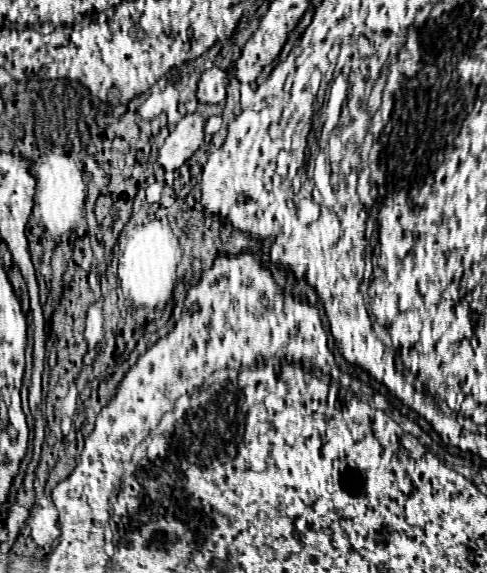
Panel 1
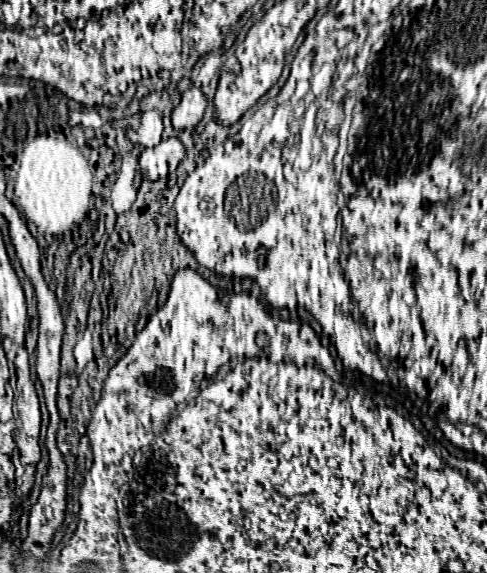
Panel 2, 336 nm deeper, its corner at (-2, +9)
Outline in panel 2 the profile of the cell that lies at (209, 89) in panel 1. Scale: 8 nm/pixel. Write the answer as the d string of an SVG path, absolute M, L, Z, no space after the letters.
M189 88L179 106L173 108L173 114L171 114L171 124L175 130L187 130L187 128L195 128L203 114L205 114L205 108L207 108L207 100L203 96L203 92L199 88Z

